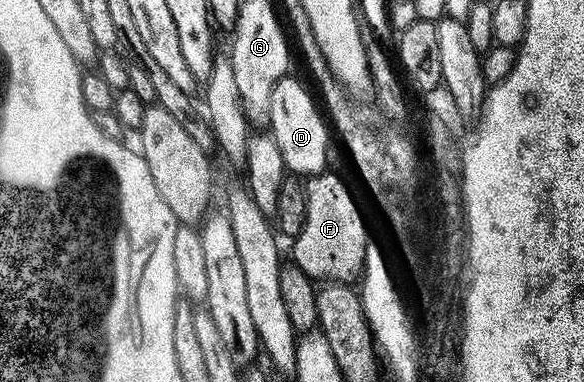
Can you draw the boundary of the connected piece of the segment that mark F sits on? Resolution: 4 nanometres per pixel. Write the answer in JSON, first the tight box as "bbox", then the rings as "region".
{"bbox":[293,171,363,283],"region":[[[332,171],[306,178],[303,189],[303,226],[295,237],[293,264],[315,283],[347,283],[363,266],[363,225],[347,185]]]}

